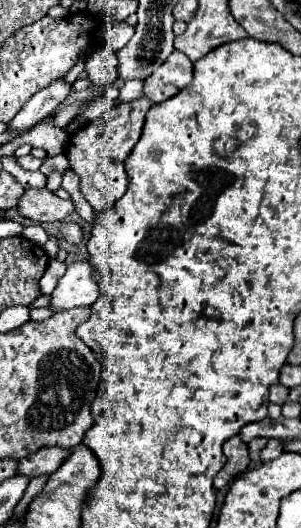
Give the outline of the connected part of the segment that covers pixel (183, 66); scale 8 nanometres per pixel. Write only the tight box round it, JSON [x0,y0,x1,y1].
[143,50,193,104]

